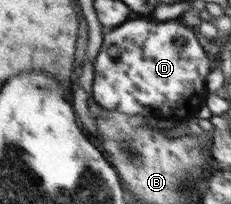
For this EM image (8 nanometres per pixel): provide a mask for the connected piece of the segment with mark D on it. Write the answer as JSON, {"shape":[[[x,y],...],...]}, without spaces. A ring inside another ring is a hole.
{"shape":[[[143,16],[126,20],[104,33],[93,61],[92,96],[94,102],[105,110],[153,116],[158,120],[186,120],[205,104],[204,78],[208,76],[208,70],[210,60],[190,28],[176,19],[154,21]],[[176,37],[184,38],[182,48],[174,46]],[[110,46],[116,46],[119,50],[115,61],[108,57]]]}

